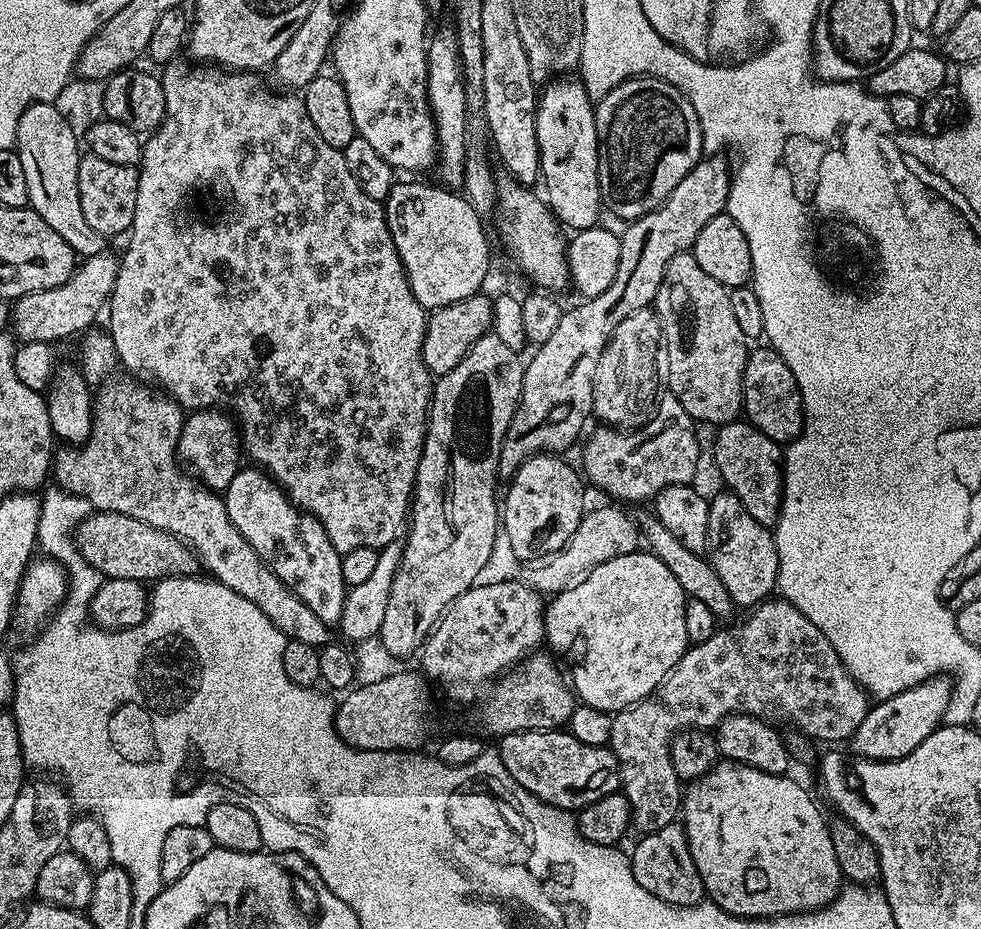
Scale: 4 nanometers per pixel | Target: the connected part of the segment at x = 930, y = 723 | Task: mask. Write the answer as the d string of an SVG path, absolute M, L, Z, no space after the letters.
M941 674L922 681L918 686L910 686L910 690L902 690L902 694L873 703L866 718L862 718L862 726L854 730L850 741L851 751L866 760L906 758L906 754L922 746L922 742L926 742L926 738L941 727L953 685L947 675Z

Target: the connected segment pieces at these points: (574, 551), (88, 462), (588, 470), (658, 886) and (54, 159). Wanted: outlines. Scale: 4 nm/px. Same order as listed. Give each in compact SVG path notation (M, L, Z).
M612 507L616 508L596 508L593 512L592 509L585 511L578 530L574 530L570 542L566 542L561 552L552 552L549 556L539 556L536 560L527 561L523 565L524 583L541 594L565 592L578 586L578 582L582 582L582 578L586 578L590 570L602 566L602 562L610 562L610 558L618 558L622 554L637 551L641 547L642 537L635 519L631 515L627 516L620 509L623 507Z
M132 378L118 379L108 380L95 393L92 429L87 440L79 446L61 447L61 452L59 449L55 453L55 483L70 494L86 498L95 511L130 514L130 518L138 518L150 526L165 528L167 532L191 546L203 571L205 568L209 572L207 574L209 577L219 580L223 587L242 594L242 598L254 602L254 606L258 606L258 610L262 610L262 614L266 614L266 618L270 618L270 622L278 626L278 630L288 641L306 642L306 646L314 646L318 650L323 648L330 640L329 625L324 624L322 618L318 618L318 614L314 614L314 610L310 610L310 606L306 606L306 602L298 598L298 594L289 590L278 578L278 574L271 572L266 562L262 562L254 546L250 546L250 542L246 542L246 538L238 534L234 522L230 522L230 514L226 512L223 495L204 487L187 471L180 472L178 449L182 426L186 419L185 409L171 396L161 394L159 391L151 392L147 388L149 387L147 383L137 382Z
M671 394L661 395L656 411L642 430L627 432L611 426L600 426L584 448L583 475L591 487L593 484L594 487L601 488L606 495L613 496L616 499L613 501L616 502L624 502L620 500L651 501L659 492L666 490L666 486L692 484L695 481L696 467L700 464L700 440L696 437L695 427L697 428L697 425L692 416L686 414L686 410L682 410L682 402L678 402Z
M679 823L667 824L662 826L662 830L654 830L641 835L639 838L641 840L637 842L636 849L631 849L630 852L634 878L638 878L638 886L642 886L647 892L654 894L654 898L662 898L662 902L674 906L694 906L705 899L702 878L698 874L698 866L694 866L694 858L690 858L688 839Z
M55 103L29 104L22 118L18 118L14 148L22 158L29 205L59 237L69 243L77 257L87 258L105 251L106 237L98 234L98 230L86 222L86 214L82 214L80 195L74 190L72 147L75 144L78 144L78 137L58 112Z

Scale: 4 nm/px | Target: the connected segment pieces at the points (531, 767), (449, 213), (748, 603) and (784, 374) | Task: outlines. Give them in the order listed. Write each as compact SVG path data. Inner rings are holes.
M537 730L534 732L511 732L499 737L498 751L502 758L502 766L510 770L510 778L518 782L530 794L534 794L543 804L553 804L555 808L579 810L590 806L590 802L598 802L598 798L606 798L606 794L621 791L620 763L611 747L586 746L578 742L567 730Z
M416 178L405 180L408 180L405 184L393 183L383 205L388 229L414 298L425 310L435 310L477 295L494 260L488 249L482 216L459 191L447 186L435 188L432 184L419 184Z
M721 490L708 502L708 542L711 545L710 563L722 578L722 586L726 586L730 598L741 609L748 610L769 599L777 591L778 550L773 529L762 526L762 522L754 522L750 514L746 514L746 506L733 492Z
M771 346L753 347L748 354L744 371L744 410L747 423L777 444L784 446L804 431L804 403L790 366L782 362L780 355Z

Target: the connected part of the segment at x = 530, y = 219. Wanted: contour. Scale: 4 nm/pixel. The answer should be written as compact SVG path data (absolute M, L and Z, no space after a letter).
M511 178L501 179L496 185L496 199L499 211L504 211L504 232L508 235L508 244L516 255L517 266L536 283L533 285L537 289L568 288L570 279L565 233L552 215L552 209L532 191L531 187Z

